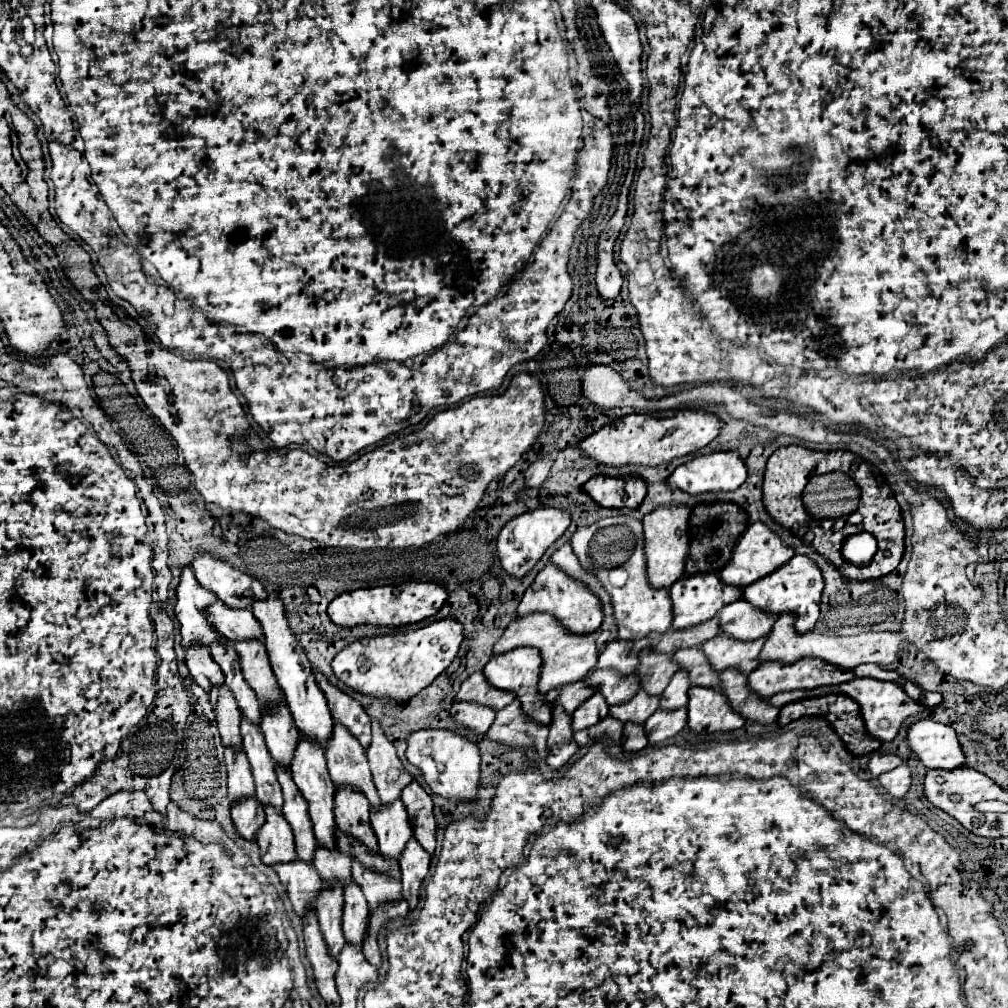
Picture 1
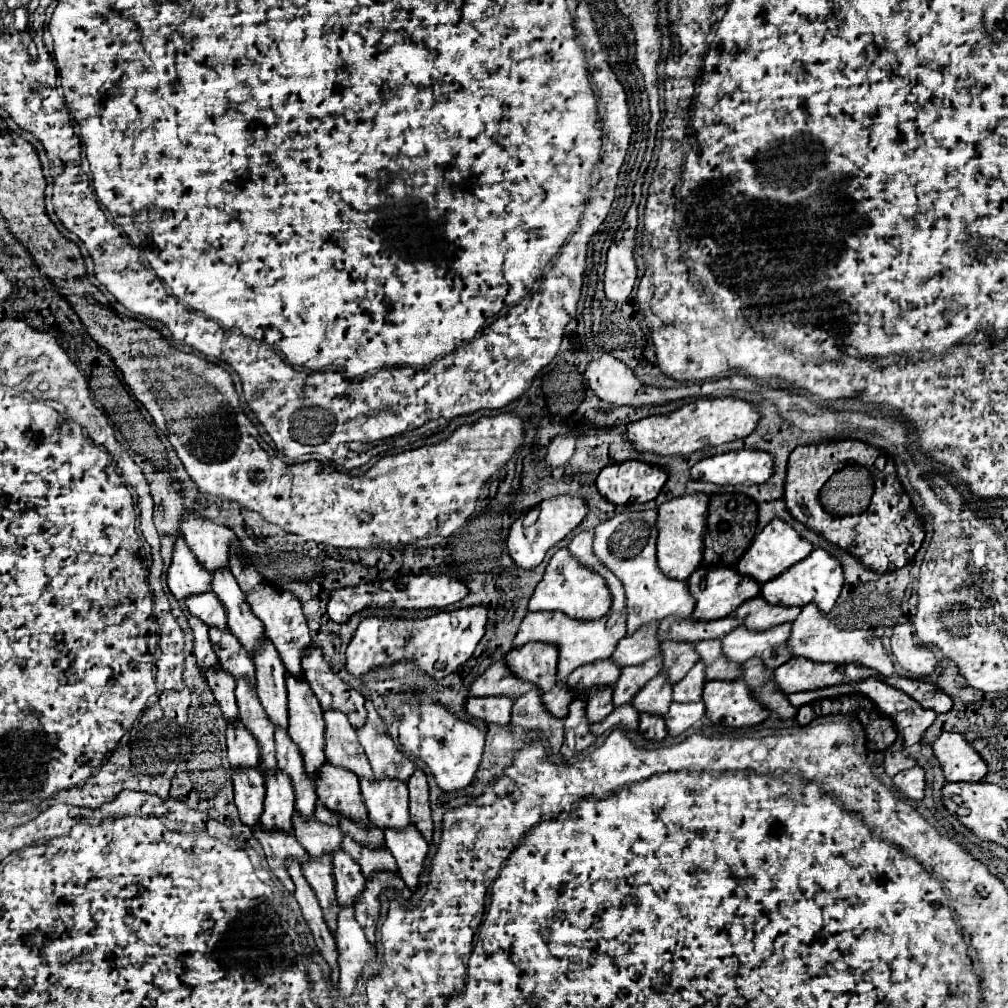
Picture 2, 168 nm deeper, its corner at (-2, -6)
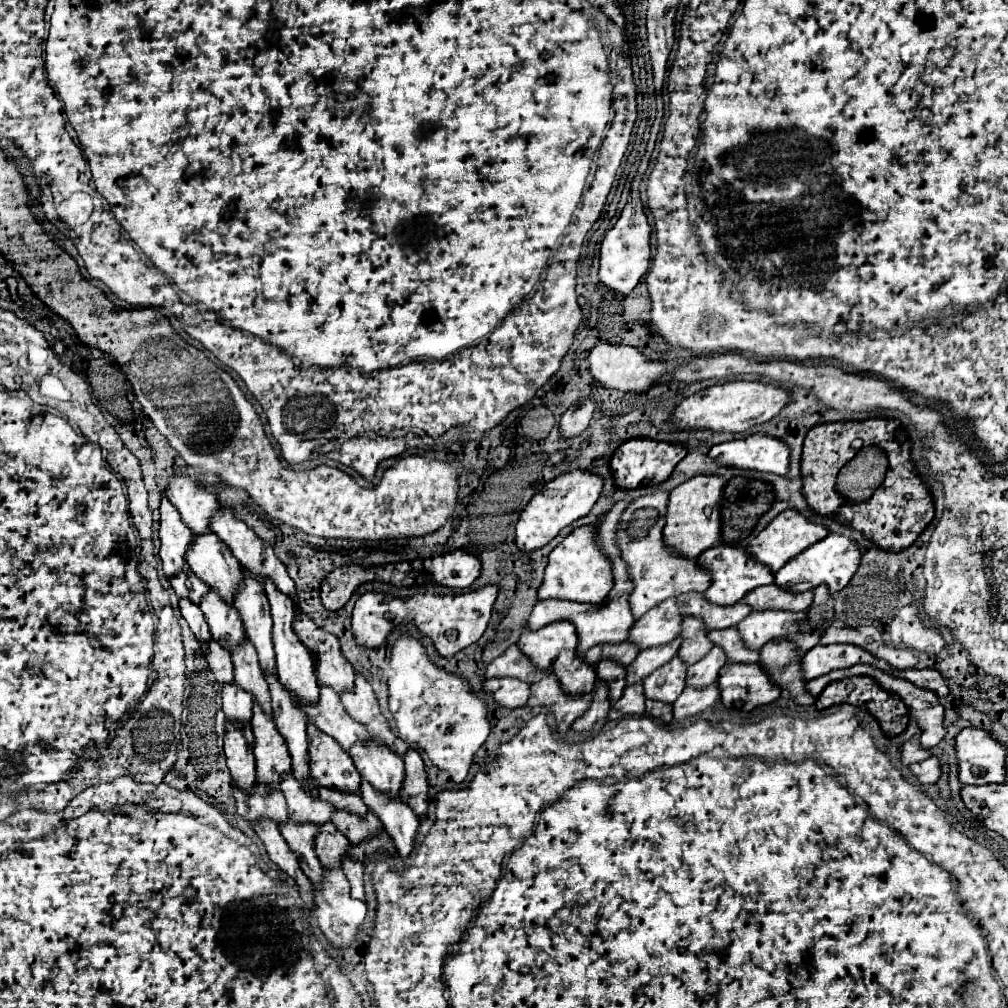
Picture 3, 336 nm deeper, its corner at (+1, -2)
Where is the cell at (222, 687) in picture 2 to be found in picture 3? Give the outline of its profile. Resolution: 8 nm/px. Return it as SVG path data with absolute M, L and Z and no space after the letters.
M210 640L202 646L204 654L206 654L206 660L210 664L210 670L214 672L216 680L220 684L226 684L226 682L232 682L234 680L234 670L232 670L232 656L230 656L230 650L222 648L216 640Z

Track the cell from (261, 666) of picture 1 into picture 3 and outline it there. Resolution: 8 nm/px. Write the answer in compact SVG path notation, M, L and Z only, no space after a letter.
M208 530L192 538L186 562L210 588L218 588L226 600L234 600L234 592L242 584L242 568L226 544L214 536L214 532Z

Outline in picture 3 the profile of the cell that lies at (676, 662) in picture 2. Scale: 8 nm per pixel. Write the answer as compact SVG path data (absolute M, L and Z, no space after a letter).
M698 616L684 618L680 636L682 636L682 648L680 648L678 656L682 656L688 666L692 666L696 660L702 660L714 646L708 640L708 630L702 624L702 620L698 620Z

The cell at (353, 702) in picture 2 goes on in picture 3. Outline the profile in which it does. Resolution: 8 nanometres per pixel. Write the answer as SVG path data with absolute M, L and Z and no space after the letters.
M302 610L294 616L294 632L298 632L300 640L314 656L318 684L330 684L336 692L350 690L354 686L354 668L342 656L340 642L334 634L318 628Z

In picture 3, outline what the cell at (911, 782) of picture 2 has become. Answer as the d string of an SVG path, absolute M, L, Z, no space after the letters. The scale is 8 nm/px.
M936 756L924 760L924 762L916 762L910 766L910 770L914 772L914 776L920 780L920 784L924 786L930 786L930 784L936 784L940 774L942 774L942 768L940 768L940 762Z

